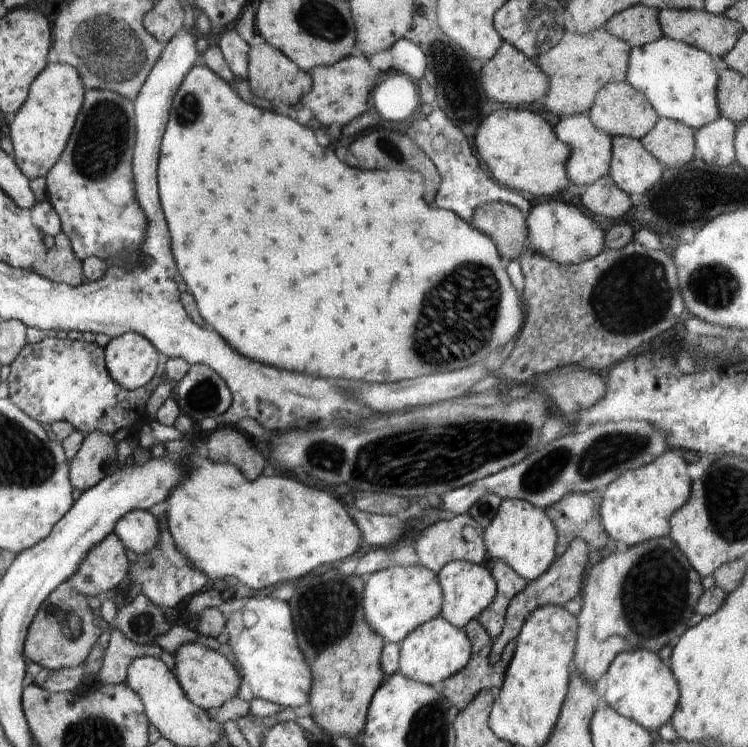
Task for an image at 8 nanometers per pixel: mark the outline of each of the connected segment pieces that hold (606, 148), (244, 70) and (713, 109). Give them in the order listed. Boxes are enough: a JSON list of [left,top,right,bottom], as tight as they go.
[[553,115,612,187],[219,26,249,80],[626,36,721,130]]

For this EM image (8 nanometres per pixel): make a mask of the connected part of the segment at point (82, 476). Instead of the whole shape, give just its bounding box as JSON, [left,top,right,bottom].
[69,432,118,492]

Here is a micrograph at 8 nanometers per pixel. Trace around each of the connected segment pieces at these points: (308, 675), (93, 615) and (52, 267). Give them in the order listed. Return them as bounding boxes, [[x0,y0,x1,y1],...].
[[226,596,312,706],[24,584,104,670],[32,232,82,286]]

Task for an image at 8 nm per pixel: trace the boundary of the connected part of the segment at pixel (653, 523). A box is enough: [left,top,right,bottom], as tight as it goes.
[600,449,692,547]

